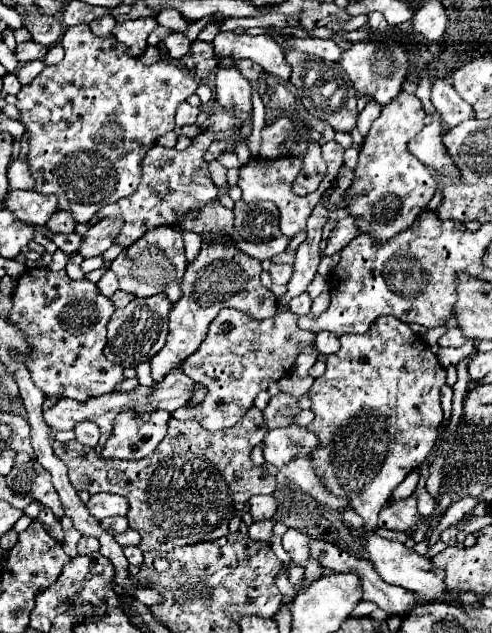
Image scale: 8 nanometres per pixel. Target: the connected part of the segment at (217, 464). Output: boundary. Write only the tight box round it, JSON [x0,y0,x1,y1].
[55,406,277,552]

